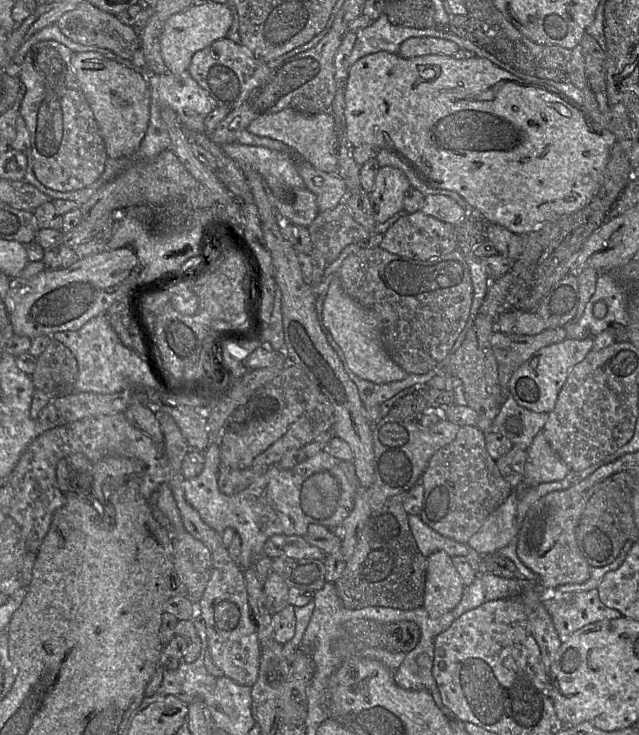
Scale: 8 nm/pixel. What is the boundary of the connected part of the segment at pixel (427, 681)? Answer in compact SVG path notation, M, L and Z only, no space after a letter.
M435 630L424 633L420 642L408 653L404 660L394 671L396 684L407 690L427 690L437 708L449 719L456 718L454 714L446 708L441 700L439 690L432 675L434 657L434 635Z

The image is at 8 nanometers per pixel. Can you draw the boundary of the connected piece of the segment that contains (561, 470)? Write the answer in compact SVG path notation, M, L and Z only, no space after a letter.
M544 429L541 430L527 449L523 483L535 487L545 482L561 480L569 472L570 468L552 448Z

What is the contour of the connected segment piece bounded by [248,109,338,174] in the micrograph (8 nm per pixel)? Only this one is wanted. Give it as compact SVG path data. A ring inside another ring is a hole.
M284 109L256 118L250 123L248 131L257 136L280 141L293 152L291 154L294 158L305 160L318 170L337 174L337 123L331 112L308 115Z

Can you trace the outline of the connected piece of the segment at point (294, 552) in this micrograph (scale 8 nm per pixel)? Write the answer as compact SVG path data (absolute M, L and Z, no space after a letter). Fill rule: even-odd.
M283 534L271 536L265 542L262 553L271 559L287 556L295 559L312 558L322 561L327 555L317 547L309 544L302 536Z

